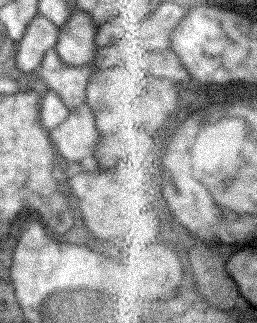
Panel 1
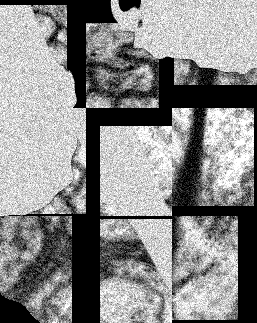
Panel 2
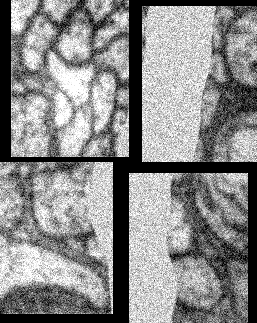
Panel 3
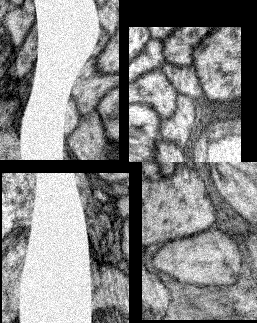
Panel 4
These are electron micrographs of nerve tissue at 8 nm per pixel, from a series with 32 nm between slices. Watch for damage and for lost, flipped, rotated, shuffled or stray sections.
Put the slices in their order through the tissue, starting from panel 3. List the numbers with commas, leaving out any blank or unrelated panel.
3, 2, 4, 1

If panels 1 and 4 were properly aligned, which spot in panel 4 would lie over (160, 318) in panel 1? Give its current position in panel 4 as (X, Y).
(210, 304)

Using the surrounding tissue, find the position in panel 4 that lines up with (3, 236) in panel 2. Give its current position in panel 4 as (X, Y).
(234, 62)

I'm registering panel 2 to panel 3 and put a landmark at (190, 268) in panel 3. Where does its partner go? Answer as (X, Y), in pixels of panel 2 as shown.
(195, 291)

